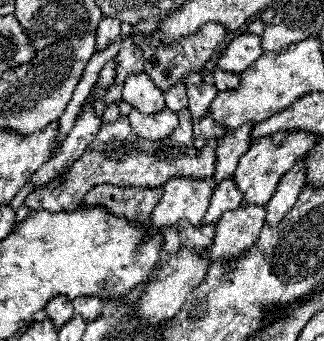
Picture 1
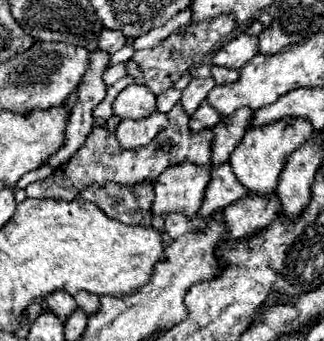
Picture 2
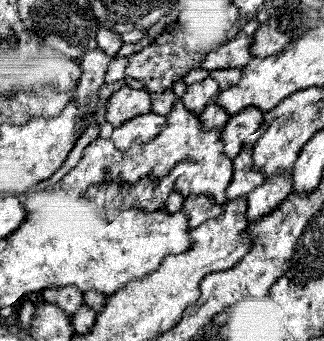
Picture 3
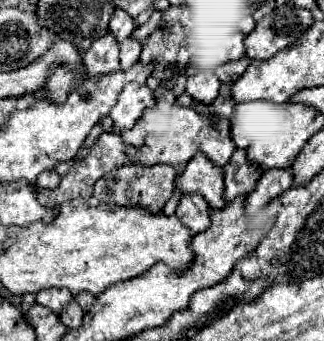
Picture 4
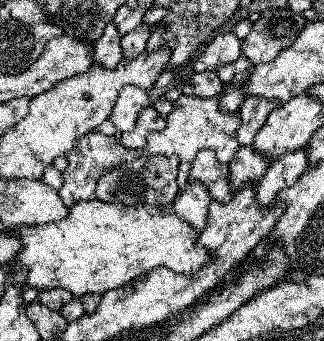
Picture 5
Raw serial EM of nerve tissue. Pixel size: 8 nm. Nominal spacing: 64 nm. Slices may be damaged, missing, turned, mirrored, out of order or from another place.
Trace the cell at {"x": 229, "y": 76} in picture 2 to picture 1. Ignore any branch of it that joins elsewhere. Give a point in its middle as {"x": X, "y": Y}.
{"x": 224, "y": 82}

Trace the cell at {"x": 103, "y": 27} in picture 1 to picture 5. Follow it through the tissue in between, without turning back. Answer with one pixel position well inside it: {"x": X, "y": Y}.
{"x": 127, "y": 18}

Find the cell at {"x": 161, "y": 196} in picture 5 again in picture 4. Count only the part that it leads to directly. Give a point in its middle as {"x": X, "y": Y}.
{"x": 150, "y": 187}

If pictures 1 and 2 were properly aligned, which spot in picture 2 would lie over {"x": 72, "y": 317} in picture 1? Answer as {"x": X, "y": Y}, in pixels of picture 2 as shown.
{"x": 74, "y": 316}

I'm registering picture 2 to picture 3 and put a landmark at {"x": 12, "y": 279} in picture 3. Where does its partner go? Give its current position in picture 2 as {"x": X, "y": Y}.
{"x": 25, "y": 266}

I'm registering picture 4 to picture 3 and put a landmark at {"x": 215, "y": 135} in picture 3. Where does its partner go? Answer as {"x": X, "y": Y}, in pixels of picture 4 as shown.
{"x": 219, "y": 132}

